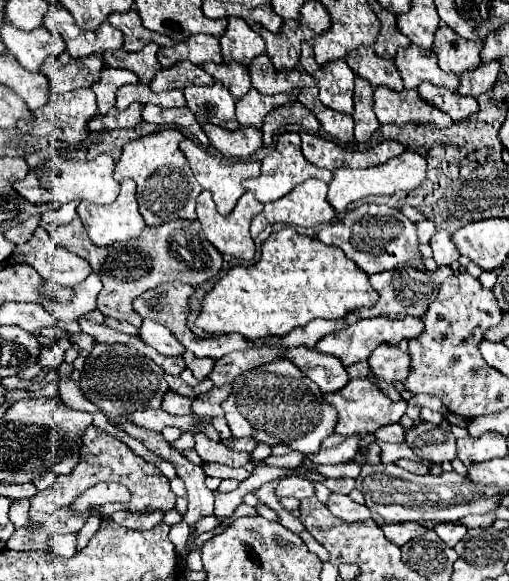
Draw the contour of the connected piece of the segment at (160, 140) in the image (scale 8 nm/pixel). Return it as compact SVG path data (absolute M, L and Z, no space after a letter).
M165 128L125 144L123 154L115 166L115 178L133 178L137 182L137 202L147 226L159 226L171 220L197 220L195 200L201 186L195 180L187 158L179 150L183 134L175 128Z

